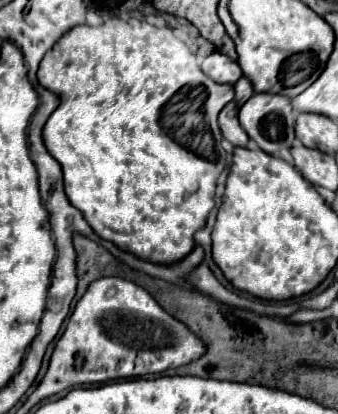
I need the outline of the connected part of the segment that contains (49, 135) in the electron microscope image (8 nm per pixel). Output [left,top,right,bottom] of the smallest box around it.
[39,20,233,264]

